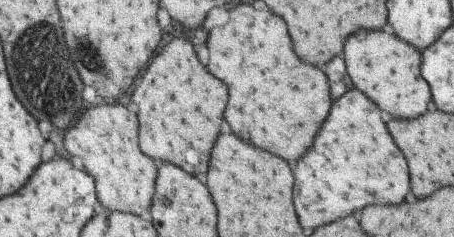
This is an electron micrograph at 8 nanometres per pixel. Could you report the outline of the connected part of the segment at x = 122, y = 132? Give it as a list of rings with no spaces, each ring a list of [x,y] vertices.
[[[101,105],[93,107],[83,113],[79,123],[65,135],[65,149],[73,159],[79,159],[83,169],[91,173],[95,179],[95,189],[97,189],[97,199],[105,209],[111,209],[113,212],[125,211],[125,213],[147,217],[153,195],[155,195],[155,177],[157,177],[157,167],[155,163],[145,157],[139,149],[137,141],[137,115],[133,115],[129,109],[123,105]]]

